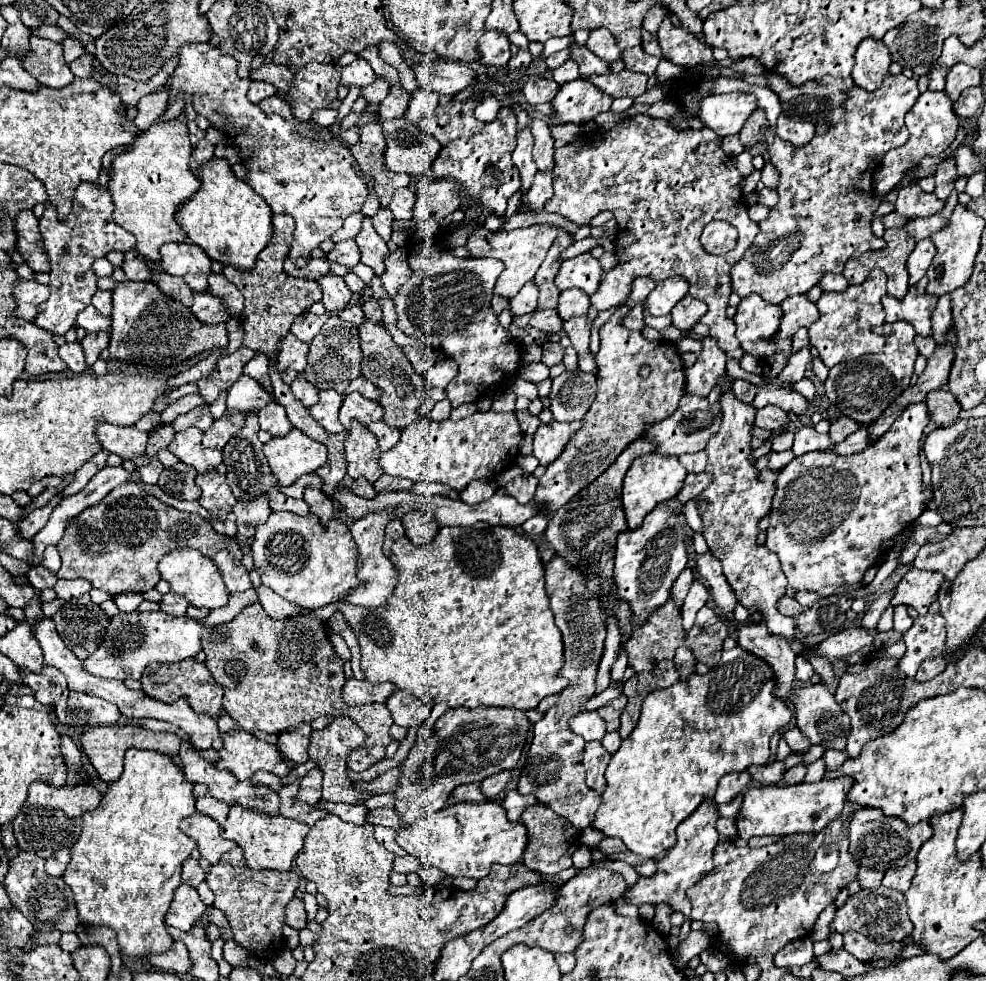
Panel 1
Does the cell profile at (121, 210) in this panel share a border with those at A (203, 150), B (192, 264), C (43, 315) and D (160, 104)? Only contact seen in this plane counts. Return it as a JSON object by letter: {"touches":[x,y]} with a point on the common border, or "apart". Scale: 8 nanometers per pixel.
{"A":{"touches":[190,163]},"B":{"touches":[167,242]},"C":{"touches":[116,222]},"D":{"touches":[149,126]}}

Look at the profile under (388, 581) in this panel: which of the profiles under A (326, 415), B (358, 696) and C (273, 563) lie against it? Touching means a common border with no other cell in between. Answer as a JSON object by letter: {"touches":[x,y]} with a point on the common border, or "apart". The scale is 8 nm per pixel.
{"A":"apart","B":"apart","C":{"touches":[357,564]}}

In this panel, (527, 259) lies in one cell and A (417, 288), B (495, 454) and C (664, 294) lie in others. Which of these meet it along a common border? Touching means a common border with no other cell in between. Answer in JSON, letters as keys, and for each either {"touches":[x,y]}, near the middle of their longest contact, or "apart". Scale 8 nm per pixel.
{"A":{"touches":[500,273]},"B":"apart","C":"apart"}

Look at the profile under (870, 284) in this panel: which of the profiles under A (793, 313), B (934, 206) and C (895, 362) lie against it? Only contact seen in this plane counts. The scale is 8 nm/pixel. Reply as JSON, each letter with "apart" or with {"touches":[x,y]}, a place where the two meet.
{"A":{"touches":[818,317]},"B":"apart","C":{"touches":[866,353]}}

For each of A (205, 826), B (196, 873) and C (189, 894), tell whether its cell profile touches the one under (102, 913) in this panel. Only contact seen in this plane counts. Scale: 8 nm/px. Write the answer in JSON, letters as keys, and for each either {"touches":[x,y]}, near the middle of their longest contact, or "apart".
{"A":{"touches":[184,832]},"B":{"touches":[181,869]},"C":{"touches":[170,905]}}

